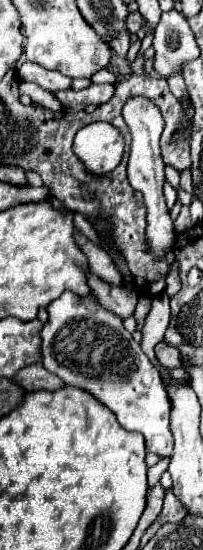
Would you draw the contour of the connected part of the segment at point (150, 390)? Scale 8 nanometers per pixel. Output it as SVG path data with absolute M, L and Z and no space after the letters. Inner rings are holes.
M64 292L48 304L48 322L42 332L42 364L66 384L90 392L108 406L122 428L140 432L146 448L162 458L172 454L172 432L168 422L168 394L160 382L160 372L152 366L140 344L122 326L122 318L98 304L94 294L78 296Z

